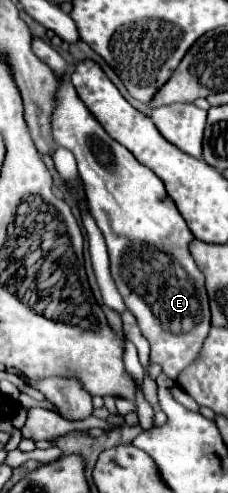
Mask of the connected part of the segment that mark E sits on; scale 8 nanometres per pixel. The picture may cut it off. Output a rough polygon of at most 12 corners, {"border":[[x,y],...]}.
{"border":[[58,81],[112,277],[170,379],[210,331],[164,183]]}

